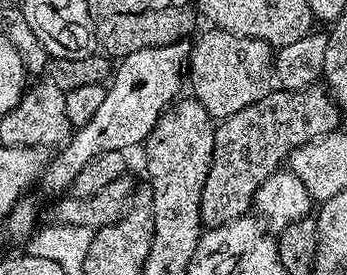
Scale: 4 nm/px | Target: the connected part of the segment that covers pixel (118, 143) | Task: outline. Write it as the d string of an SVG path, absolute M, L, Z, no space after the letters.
M183 39L167 46L135 50L135 54L120 57L118 64L121 65L118 68L116 65L112 73L111 83L106 87L99 111L91 118L91 122L87 122L87 126L76 129L60 151L50 159L43 177L46 190L61 192L65 188L66 191L79 174L79 170L87 166L87 162L98 160L108 152L129 150L132 144L144 145L162 112L178 99L177 91L180 90L181 84L183 88L183 69L190 51L190 41Z

